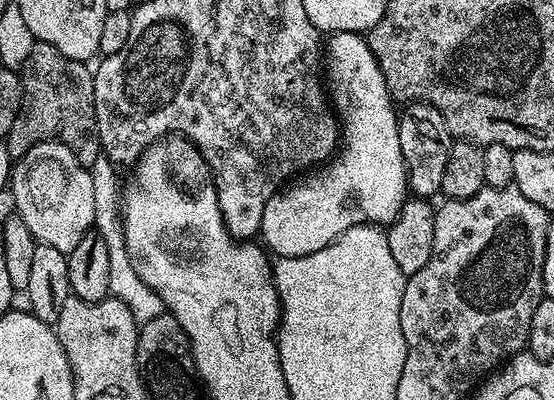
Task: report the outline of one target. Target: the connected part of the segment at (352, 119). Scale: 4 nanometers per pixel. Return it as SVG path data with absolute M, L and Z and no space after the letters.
M334 32L328 37L327 88L339 117L339 151L320 170L294 179L263 206L259 236L277 258L315 254L315 250L323 250L351 226L388 226L410 195L399 146L399 112L364 35Z

